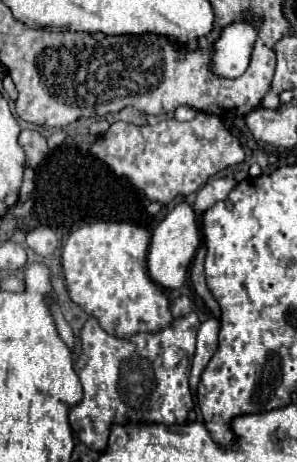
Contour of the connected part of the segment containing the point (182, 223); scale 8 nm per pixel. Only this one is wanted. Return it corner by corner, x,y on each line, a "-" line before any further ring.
181,201
153,231
149,255
147,255
147,271
151,279
165,289
179,289
185,283
189,265
199,247
199,223
193,207
187,201

